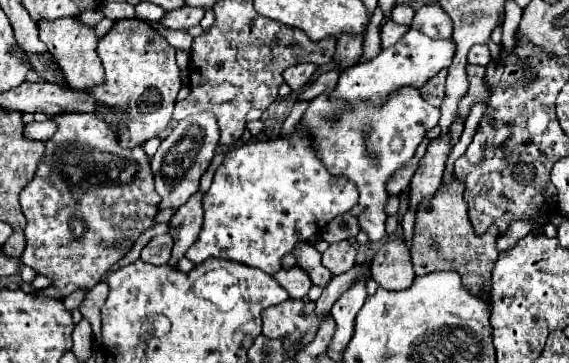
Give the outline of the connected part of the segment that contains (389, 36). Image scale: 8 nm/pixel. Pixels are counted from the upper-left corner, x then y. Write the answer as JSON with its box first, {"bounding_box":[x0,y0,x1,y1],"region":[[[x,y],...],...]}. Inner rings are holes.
{"bounding_box":[380,21,410,47],"region":[[[394,21],[384,23],[384,25],[382,25],[382,33],[380,33],[380,37],[382,37],[382,47],[390,47],[390,45],[394,45],[394,43],[396,43],[408,29],[410,29],[410,27],[396,25]]]}

